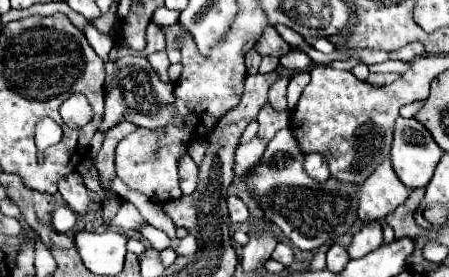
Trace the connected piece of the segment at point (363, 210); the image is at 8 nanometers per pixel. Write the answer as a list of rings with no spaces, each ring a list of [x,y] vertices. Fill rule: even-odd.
[[[386,159],[358,189],[358,217],[362,221],[384,219],[406,199],[408,189],[396,177],[390,159]]]

